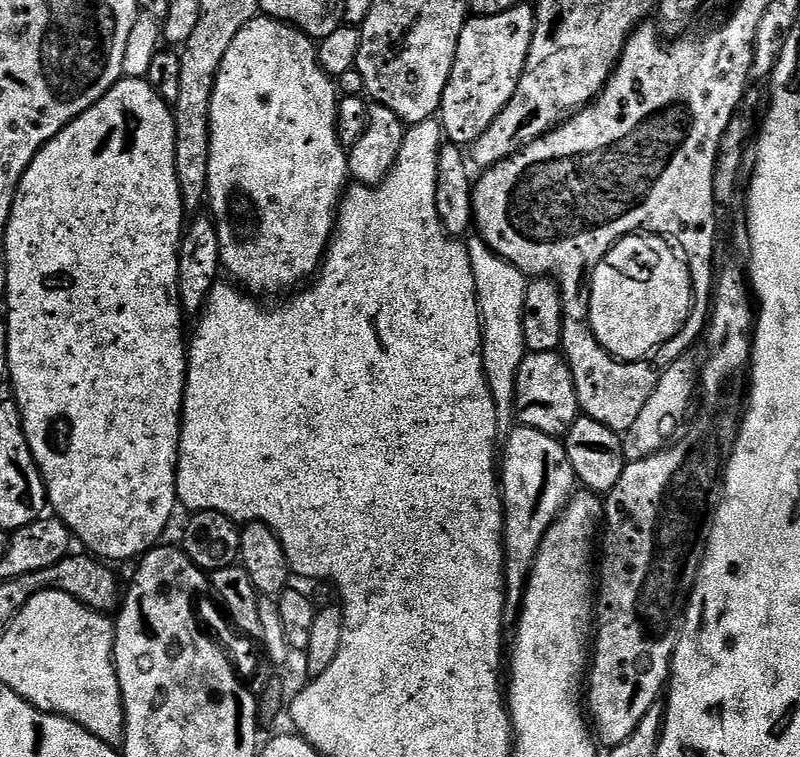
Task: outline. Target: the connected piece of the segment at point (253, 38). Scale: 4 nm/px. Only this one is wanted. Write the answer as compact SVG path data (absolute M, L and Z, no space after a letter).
M263 14L257 15L242 30L238 30L238 38L230 42L230 50L226 50L226 58L222 58L222 66L214 82L214 94L210 98L210 174L208 175L207 207L216 222L218 242L222 246L220 263L223 271L228 272L233 281L241 289L247 290L253 297L283 297L289 290L303 285L309 278L315 277L324 262L324 254L328 250L328 242L336 226L336 214L340 206L340 198L350 184L348 175L348 153L338 142L336 133L336 101L338 91L333 77L323 71L317 56L317 45L304 31L281 20L273 20Z

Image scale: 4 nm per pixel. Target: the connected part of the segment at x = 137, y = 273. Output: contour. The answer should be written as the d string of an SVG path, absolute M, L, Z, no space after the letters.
M122 78L109 92L102 97L90 110L86 110L74 122L65 126L55 138L41 148L40 153L30 162L30 166L24 171L24 177L20 179L20 185L16 191L16 197L12 203L12 213L6 226L6 234L2 238L4 244L4 264L8 267L8 370L7 379L10 378L12 395L20 403L20 423L24 425L28 449L34 454L34 462L44 479L44 488L48 491L48 503L55 519L61 520L68 531L77 541L85 544L87 551L93 557L103 558L105 561L123 562L135 560L144 555L149 548L157 547L161 543L160 535L168 528L172 520L172 511L178 508L176 499L176 463L180 453L180 412L184 408L184 387L188 377L188 349L186 347L186 332L184 336L184 320L186 313L180 307L180 295L178 294L178 250L180 238L186 227L186 213L182 202L182 190L178 190L178 174L174 170L174 142L176 141L176 117L173 109L148 85L147 79Z

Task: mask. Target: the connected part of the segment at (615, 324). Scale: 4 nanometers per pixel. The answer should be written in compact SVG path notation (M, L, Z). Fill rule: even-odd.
M655 234L624 236L592 272L588 322L609 357L624 363L647 359L680 332L692 309L692 271L667 238Z

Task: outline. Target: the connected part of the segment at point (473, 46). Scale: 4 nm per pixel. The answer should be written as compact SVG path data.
M521 2L514 10L506 10L493 16L477 16L469 19L458 38L458 50L454 54L454 66L450 70L450 78L446 82L446 90L442 94L438 123L444 135L451 143L470 146L486 130L490 130L490 122L502 114L506 102L514 98L514 90L518 90L518 82L522 78L522 70L530 54L530 42L536 25L536 14L533 5Z

